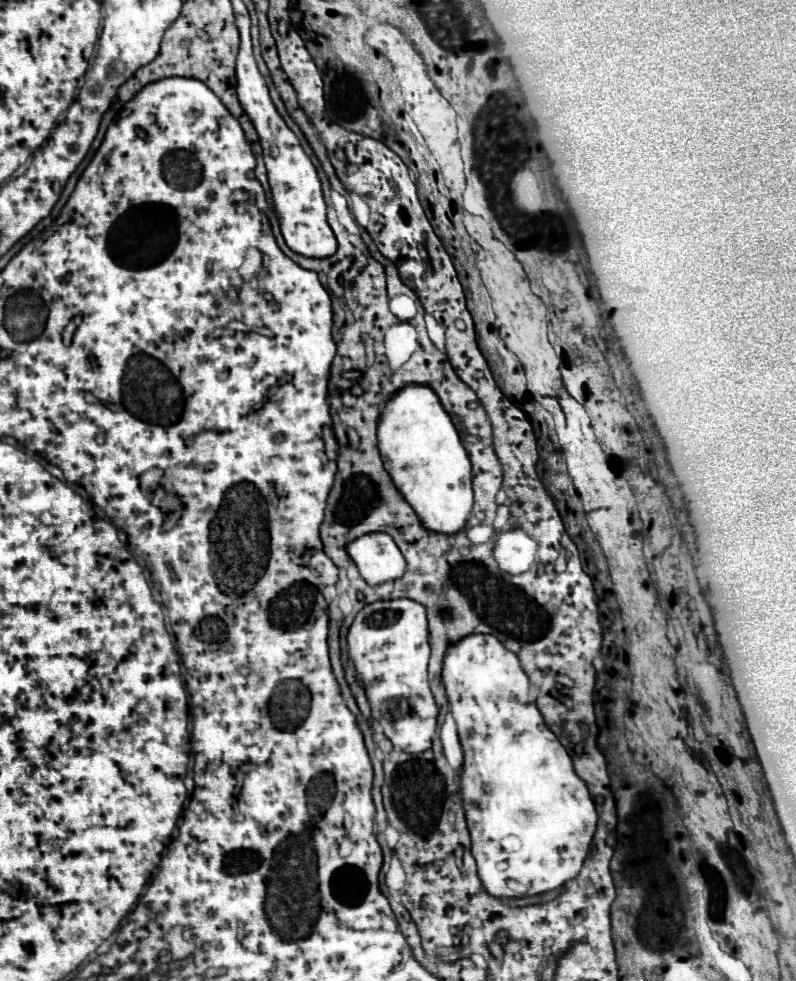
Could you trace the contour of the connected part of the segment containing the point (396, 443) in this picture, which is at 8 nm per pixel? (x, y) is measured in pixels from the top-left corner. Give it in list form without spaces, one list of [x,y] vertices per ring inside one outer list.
[[[410,384],[386,402],[378,422],[378,448],[394,486],[420,516],[426,530],[454,536],[466,528],[474,504],[472,466],[450,416],[432,388]]]

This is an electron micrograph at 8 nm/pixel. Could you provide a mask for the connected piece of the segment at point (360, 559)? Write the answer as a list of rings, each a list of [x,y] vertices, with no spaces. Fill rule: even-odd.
[[[372,532],[356,538],[350,542],[346,552],[358,566],[360,576],[370,586],[378,586],[404,576],[406,560],[396,542],[384,532]]]

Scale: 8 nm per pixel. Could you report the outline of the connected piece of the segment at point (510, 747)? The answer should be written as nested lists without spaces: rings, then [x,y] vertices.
[[[490,634],[464,636],[456,644],[448,646],[448,650],[444,654],[442,682],[446,686],[450,712],[452,712],[454,720],[456,720],[456,724],[458,724],[458,736],[460,736],[460,744],[462,744],[462,750],[464,750],[464,764],[460,768],[462,770],[460,772],[460,796],[462,796],[462,802],[464,802],[468,830],[470,830],[470,836],[472,836],[472,856],[474,856],[474,860],[478,864],[478,874],[480,874],[480,880],[484,884],[484,890],[488,890],[488,894],[492,894],[496,898],[520,898],[520,896],[542,894],[542,892],[560,888],[562,884],[570,882],[572,878],[576,878],[576,874],[582,868],[584,858],[588,856],[590,842],[592,842],[592,836],[594,836],[594,830],[596,830],[596,820],[598,820],[596,818],[596,808],[594,808],[592,796],[588,792],[588,786],[574,772],[574,764],[572,764],[570,754],[560,744],[560,740],[554,736],[554,732],[546,726],[536,702],[532,700],[530,680],[528,680],[526,672],[522,670],[518,656],[514,652],[510,652],[496,636],[490,636]]]

